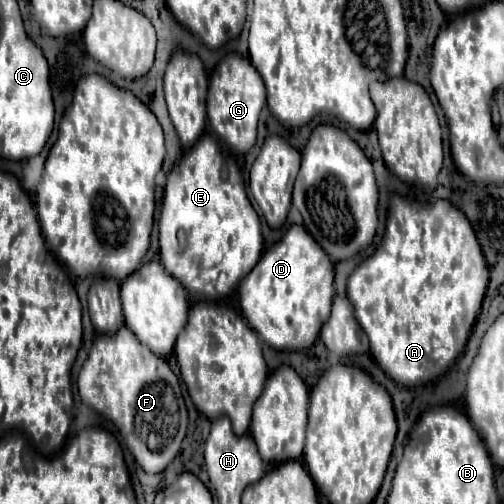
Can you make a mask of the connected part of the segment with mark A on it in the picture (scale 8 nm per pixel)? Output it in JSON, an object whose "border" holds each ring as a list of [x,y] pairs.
{"border":[[[393,196],[381,246],[373,256],[363,260],[347,282],[347,298],[353,304],[353,314],[369,338],[371,354],[379,368],[397,384],[413,388],[431,382],[447,372],[465,350],[469,332],[479,316],[483,294],[487,290],[489,270],[473,228],[465,214],[445,200],[431,206],[409,202]]]}

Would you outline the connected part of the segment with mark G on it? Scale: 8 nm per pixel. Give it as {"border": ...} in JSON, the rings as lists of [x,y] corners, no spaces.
{"border":[[[229,54],[211,74],[207,92],[207,118],[209,118],[213,132],[219,136],[219,140],[227,144],[229,152],[233,152],[235,156],[245,154],[255,146],[257,122],[259,122],[263,104],[265,104],[265,84],[261,84],[261,76],[257,76],[257,70],[253,68],[253,64],[249,64],[249,60],[239,54]]]}

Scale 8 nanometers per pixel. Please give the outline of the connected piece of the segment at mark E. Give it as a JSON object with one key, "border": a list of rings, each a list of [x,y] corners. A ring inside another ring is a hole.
{"border":[[[203,136],[167,176],[159,218],[159,258],[163,268],[193,296],[217,302],[237,290],[239,282],[259,262],[261,248],[263,240],[259,216],[247,198],[243,176],[235,160],[213,136]]]}

